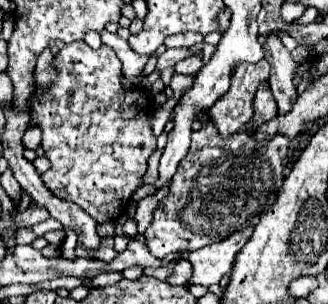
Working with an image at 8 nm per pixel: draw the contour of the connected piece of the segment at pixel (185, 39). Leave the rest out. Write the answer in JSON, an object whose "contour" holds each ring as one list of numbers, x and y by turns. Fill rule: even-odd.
{"contour":[[181,33,179,37,165,39,167,47,193,47,193,45,201,45,201,43,203,43,203,35,199,35,199,33]]}

